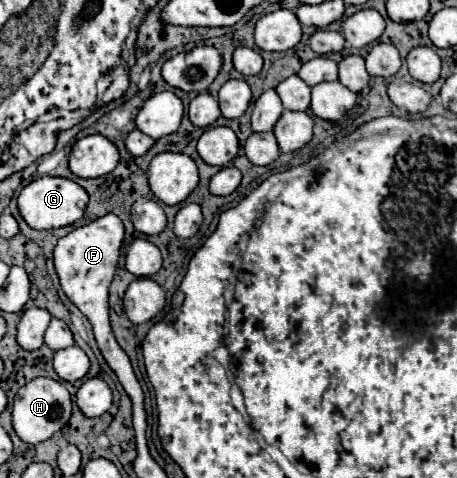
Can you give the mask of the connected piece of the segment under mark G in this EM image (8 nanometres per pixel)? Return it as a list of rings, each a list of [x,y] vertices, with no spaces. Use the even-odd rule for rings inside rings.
[[[52,176],[32,180],[28,186],[24,186],[24,190],[18,196],[18,210],[22,218],[28,222],[28,226],[34,230],[62,228],[74,224],[84,216],[86,204],[88,204],[88,194],[82,186],[78,186],[68,178],[52,178]]]

